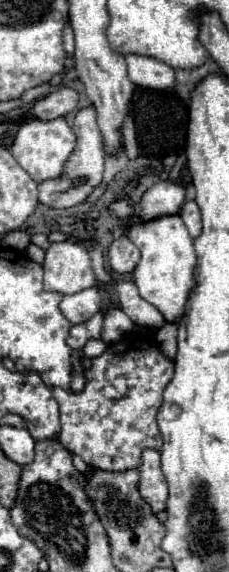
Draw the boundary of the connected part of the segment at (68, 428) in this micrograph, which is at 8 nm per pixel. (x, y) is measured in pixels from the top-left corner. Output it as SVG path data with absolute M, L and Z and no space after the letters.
M126 337L110 344L102 356L92 358L82 392L72 394L52 388L52 396L60 406L58 442L96 470L134 470L140 464L142 450L162 450L156 414L162 404L162 392L170 376L174 376L174 360L164 356L155 343L133 340Z

